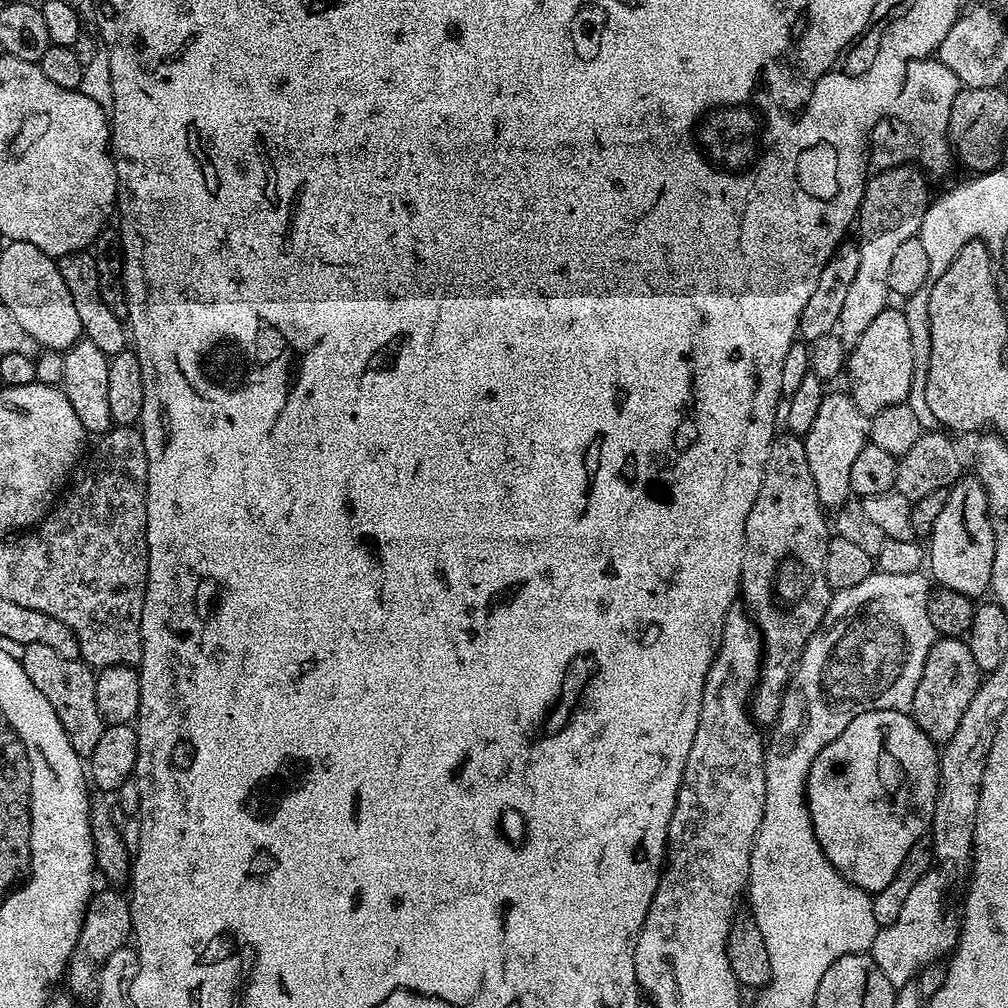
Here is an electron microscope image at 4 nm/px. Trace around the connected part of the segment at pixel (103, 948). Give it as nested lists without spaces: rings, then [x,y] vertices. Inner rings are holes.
[[[104,886],[104,889],[93,891],[91,900],[88,901],[84,911],[82,930],[78,934],[78,942],[68,959],[68,971],[66,973],[67,993],[77,1002],[95,1001],[100,989],[100,975],[102,966],[114,950],[125,947],[132,936],[132,915],[128,905],[128,896],[123,891],[112,886]]]

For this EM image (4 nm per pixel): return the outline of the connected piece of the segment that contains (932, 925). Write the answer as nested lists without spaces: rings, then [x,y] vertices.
[[[930,870],[910,889],[906,902],[894,922],[883,925],[877,931],[870,949],[872,961],[890,978],[898,989],[915,979],[917,972],[937,959],[940,943],[948,932],[948,916],[944,913],[944,884],[936,870]]]

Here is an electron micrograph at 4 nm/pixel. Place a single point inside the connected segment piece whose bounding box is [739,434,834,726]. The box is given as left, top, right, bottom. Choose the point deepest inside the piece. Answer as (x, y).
(787, 519)

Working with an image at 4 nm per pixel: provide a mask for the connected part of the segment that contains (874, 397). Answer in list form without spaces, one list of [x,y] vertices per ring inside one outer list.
[[[895,306],[886,307],[882,310],[882,314],[878,314],[878,318],[874,318],[874,322],[870,322],[870,326],[866,326],[862,338],[858,338],[858,342],[847,353],[847,376],[848,384],[852,387],[851,398],[866,418],[877,416],[882,410],[886,410],[886,406],[903,404],[907,401],[914,378],[914,350],[910,342],[910,326],[906,324],[906,314],[903,310]]]

